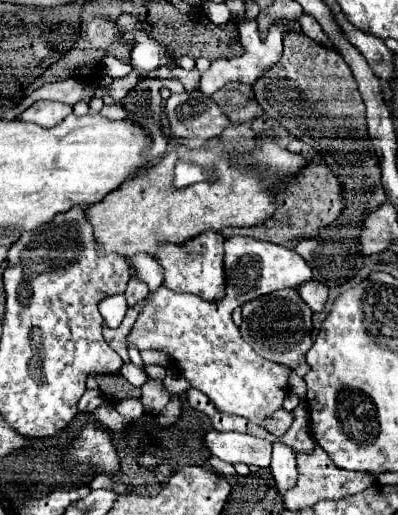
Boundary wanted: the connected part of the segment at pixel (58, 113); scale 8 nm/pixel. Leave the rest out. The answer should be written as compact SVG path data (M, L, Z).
M39 100L33 106L29 106L23 114L21 120L25 122L33 122L37 126L43 128L53 128L57 126L65 116L69 116L73 112L71 106L61 104L61 102L51 102L51 100Z

